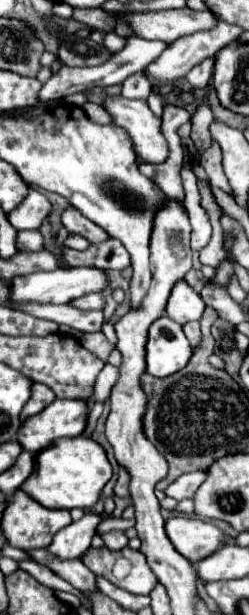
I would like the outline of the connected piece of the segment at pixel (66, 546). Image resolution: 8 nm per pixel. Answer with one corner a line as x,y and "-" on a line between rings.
87,512
81,520
71,522
63,530
59,530
47,548
51,554
59,556
61,560
81,558
87,548
91,548
91,538
97,534
97,526
103,518
95,512

